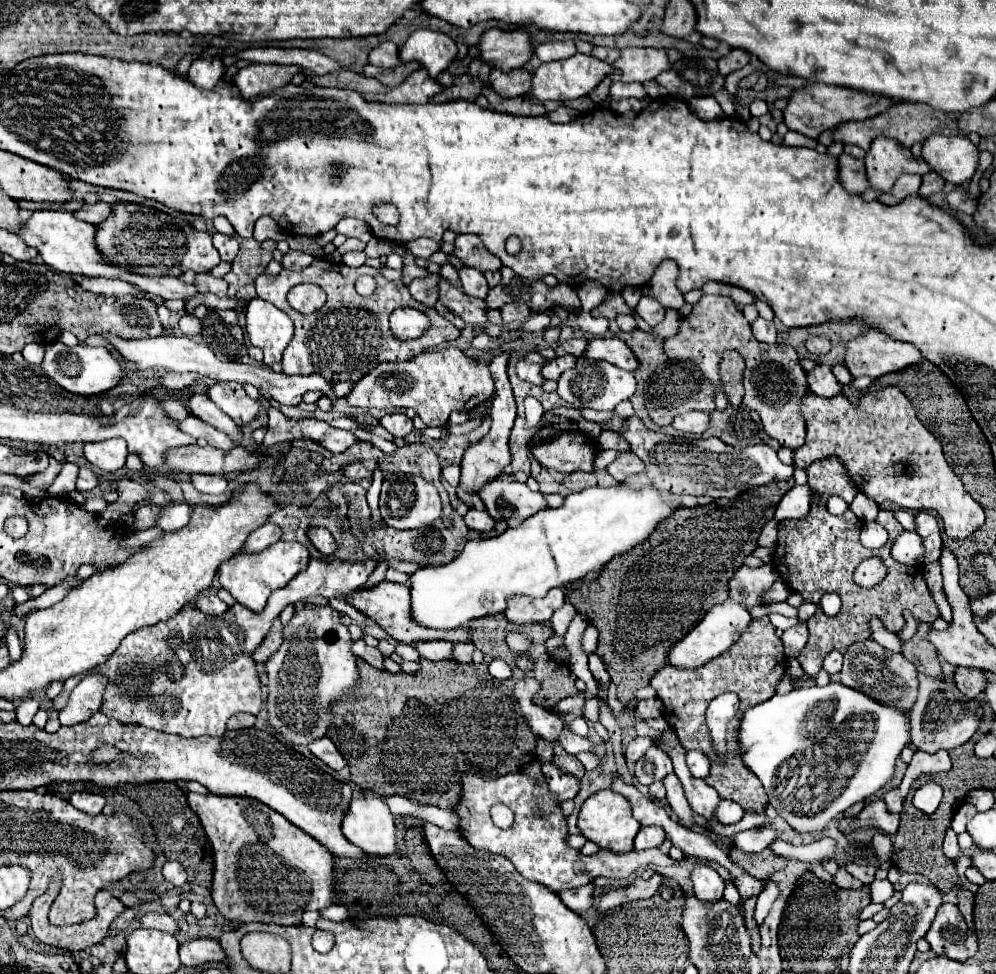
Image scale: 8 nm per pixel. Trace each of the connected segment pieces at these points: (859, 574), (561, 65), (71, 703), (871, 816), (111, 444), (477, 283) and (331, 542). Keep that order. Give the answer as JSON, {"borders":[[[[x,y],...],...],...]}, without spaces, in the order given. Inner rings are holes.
{"borders":[[[[865,559],[857,569],[855,569],[855,583],[861,587],[873,587],[885,577],[885,565],[881,559]]],[[[575,53],[569,59],[561,61],[551,61],[551,63],[541,63],[539,69],[533,73],[533,83],[531,83],[531,101],[545,101],[545,99],[555,99],[555,101],[567,101],[567,99],[577,99],[587,95],[613,67],[593,55],[583,55]]],[[[93,673],[87,675],[69,695],[67,705],[59,711],[61,725],[77,725],[87,721],[101,707],[101,697],[107,681],[105,677]]],[[[873,801],[869,803],[857,817],[853,819],[841,819],[839,829],[849,835],[859,827],[869,827],[869,829],[879,829],[885,835],[895,835],[899,827],[899,815],[889,813],[885,807],[885,801]]],[[[113,437],[101,443],[85,443],[85,459],[95,467],[105,469],[107,473],[117,471],[125,467],[127,445],[121,441],[121,437]]],[[[471,267],[459,269],[459,279],[461,279],[461,283],[463,283],[463,291],[465,291],[467,295],[471,295],[471,297],[483,299],[485,293],[489,291],[483,273],[477,271],[477,269],[471,269]]],[[[309,527],[307,529],[307,537],[309,541],[317,547],[319,553],[323,553],[325,557],[331,557],[335,551],[337,551],[337,543],[335,543],[335,537],[329,529],[325,527]]]]}

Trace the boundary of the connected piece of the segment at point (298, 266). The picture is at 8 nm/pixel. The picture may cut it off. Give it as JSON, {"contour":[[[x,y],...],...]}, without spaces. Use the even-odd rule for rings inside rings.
{"contour":[[[289,251],[287,255],[283,255],[283,261],[281,261],[281,265],[291,271],[301,271],[301,269],[309,267],[311,263],[313,263],[313,257],[307,253],[301,253],[301,251]]]}

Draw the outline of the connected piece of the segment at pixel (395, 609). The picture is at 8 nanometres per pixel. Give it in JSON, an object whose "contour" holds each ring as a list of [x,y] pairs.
{"contour":[[[381,581],[379,585],[371,589],[357,589],[353,595],[345,597],[347,603],[351,603],[355,609],[371,617],[377,625],[381,625],[393,639],[403,641],[403,643],[417,643],[417,641],[449,641],[449,643],[469,643],[471,641],[471,631],[467,627],[457,627],[449,631],[437,631],[437,629],[427,629],[419,625],[413,619],[411,613],[411,589],[409,585],[399,585],[399,583],[389,583]]]}

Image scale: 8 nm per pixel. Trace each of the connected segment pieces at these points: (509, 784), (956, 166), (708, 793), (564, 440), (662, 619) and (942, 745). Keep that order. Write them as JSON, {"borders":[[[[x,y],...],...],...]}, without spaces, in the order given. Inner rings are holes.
{"borders":[[[[521,771],[509,773],[505,777],[497,777],[497,779],[479,779],[473,775],[463,775],[461,781],[463,781],[463,797],[455,807],[455,811],[461,817],[461,835],[465,835],[467,841],[477,849],[485,849],[489,853],[507,857],[525,879],[537,881],[547,889],[551,889],[553,893],[559,893],[563,889],[577,889],[581,885],[587,885],[599,875],[625,879],[639,867],[645,867],[651,863],[653,865],[673,863],[673,859],[669,855],[663,855],[659,849],[649,849],[641,853],[629,851],[621,855],[601,849],[597,855],[591,855],[591,857],[585,857],[579,851],[571,849],[565,843],[567,823],[561,815],[559,805],[553,805],[553,801],[549,801],[547,783],[537,783],[525,777]],[[495,803],[505,803],[515,813],[513,827],[509,829],[495,827],[489,815]]],[[[931,135],[923,143],[923,159],[941,175],[943,181],[963,185],[977,173],[979,149],[961,135]]],[[[685,749],[681,751],[667,751],[671,755],[671,761],[673,761],[673,767],[675,767],[675,775],[679,777],[679,781],[683,783],[683,789],[685,789],[685,795],[687,795],[687,801],[691,805],[691,809],[705,817],[705,819],[713,819],[713,821],[719,821],[717,819],[717,807],[721,803],[721,797],[719,793],[715,793],[705,781],[697,781],[695,777],[691,777],[687,765],[685,765]]],[[[563,431],[557,437],[545,439],[531,447],[535,459],[547,467],[561,473],[573,471],[595,471],[595,443],[581,431]]],[[[793,479],[775,481],[757,489],[749,489],[735,499],[717,499],[703,507],[681,507],[665,523],[661,523],[649,541],[637,545],[629,553],[615,557],[601,571],[597,579],[589,585],[579,583],[571,587],[569,601],[577,601],[577,611],[587,617],[587,621],[601,629],[597,655],[601,657],[607,673],[617,685],[617,699],[631,707],[635,691],[649,685],[649,679],[667,665],[669,651],[679,643],[693,627],[699,625],[703,615],[717,603],[729,599],[729,579],[745,565],[745,557],[751,555],[759,545],[757,537],[765,523],[775,517],[775,507],[781,497],[795,485]]],[[[919,673],[919,697],[911,709],[911,741],[917,747],[917,751],[949,751],[969,741],[979,727],[979,719],[971,715],[971,707],[973,703],[957,689],[955,683]]]]}

